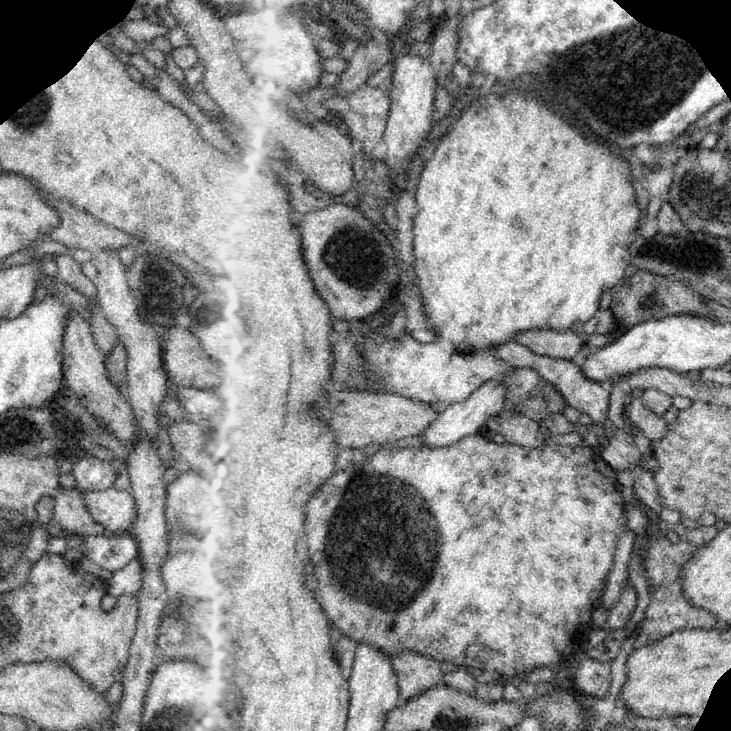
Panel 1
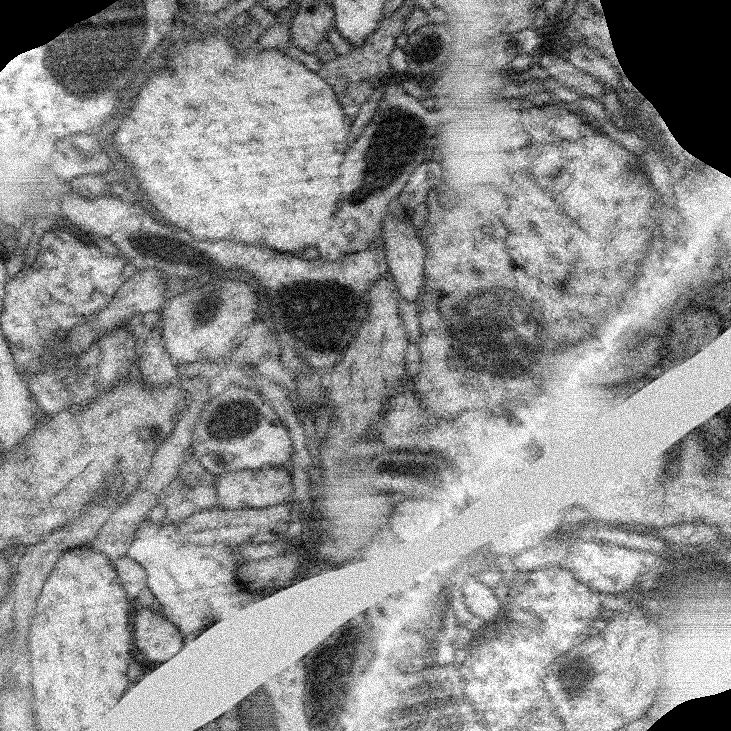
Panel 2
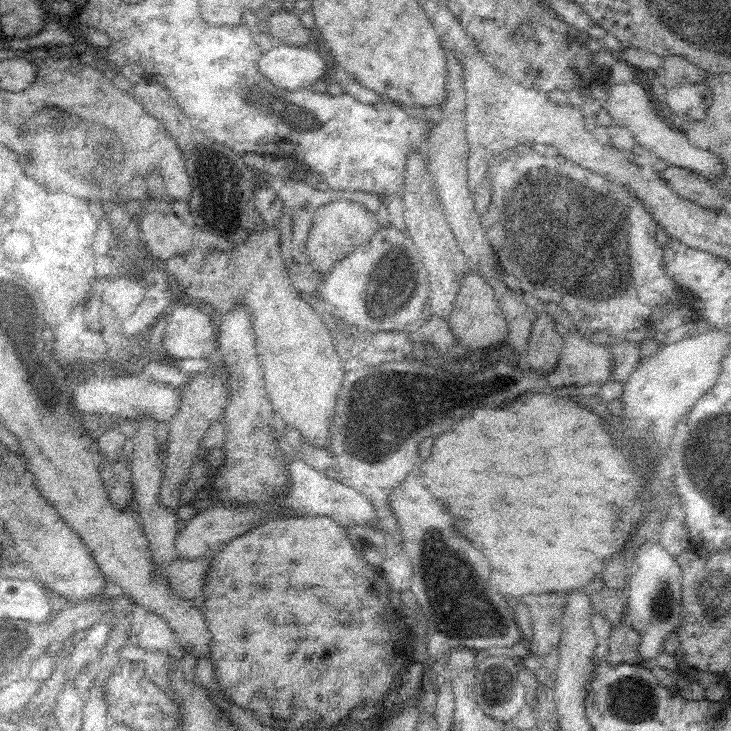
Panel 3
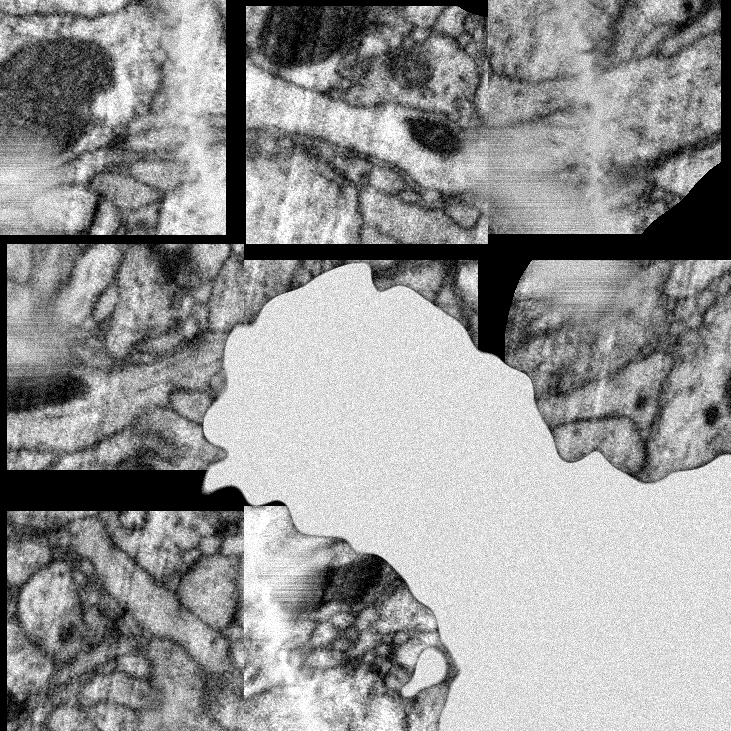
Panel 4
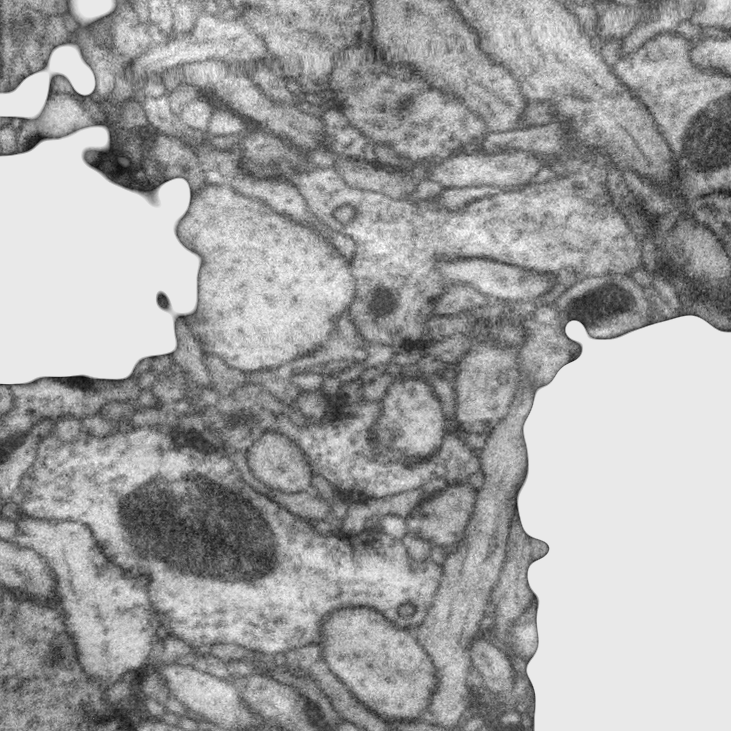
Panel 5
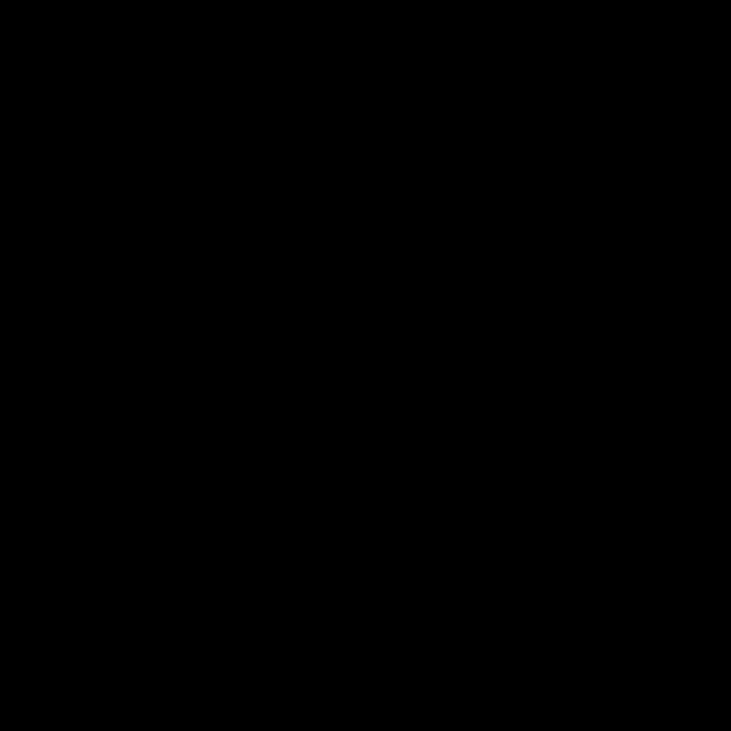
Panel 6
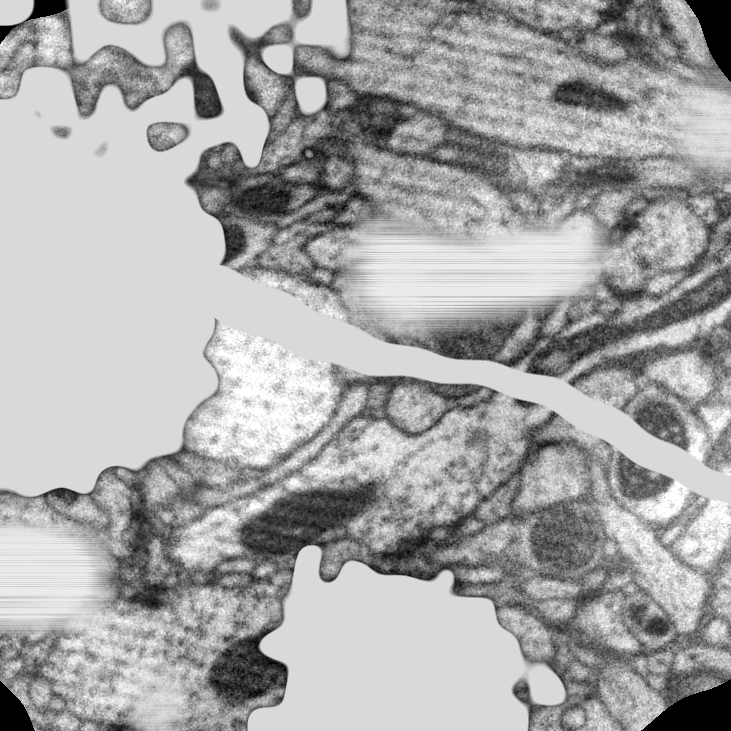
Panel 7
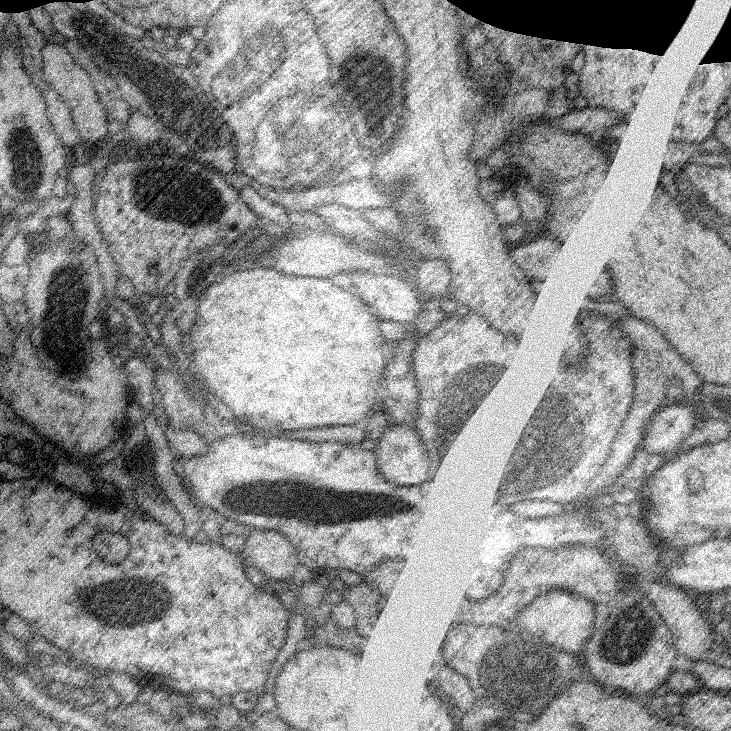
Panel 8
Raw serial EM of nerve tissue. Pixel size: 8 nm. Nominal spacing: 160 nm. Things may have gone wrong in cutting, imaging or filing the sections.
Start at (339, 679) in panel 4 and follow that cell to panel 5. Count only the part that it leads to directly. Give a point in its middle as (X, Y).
(435, 123)

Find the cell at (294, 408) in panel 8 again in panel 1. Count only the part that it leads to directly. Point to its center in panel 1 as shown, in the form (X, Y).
(522, 223)

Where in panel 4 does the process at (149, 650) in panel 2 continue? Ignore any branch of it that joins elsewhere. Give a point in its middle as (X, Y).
(48, 613)

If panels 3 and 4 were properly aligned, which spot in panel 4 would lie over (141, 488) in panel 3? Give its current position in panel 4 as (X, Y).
(144, 337)

